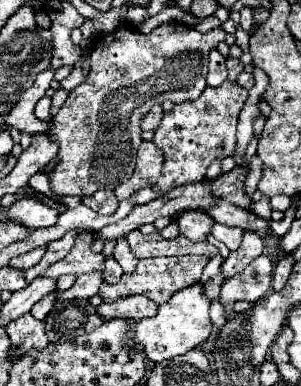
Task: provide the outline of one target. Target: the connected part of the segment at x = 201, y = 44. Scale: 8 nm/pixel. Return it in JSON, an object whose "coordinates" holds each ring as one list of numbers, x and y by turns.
{"coordinates":[[161,24,161,26,157,26,157,28,155,28,151,34,147,34,147,36,139,34,135,28,121,26,121,28,117,28,113,34,107,34,107,36,103,36,103,38,99,38,97,42,93,42,91,54,89,54,91,70,89,70,89,74,85,76,85,80,83,80,75,90,69,90,69,96,67,96,65,104,61,106,61,110,57,112,57,116,53,118,53,128,49,130,49,134,55,136,55,140,59,142,59,152,57,152,57,156,59,156,59,160,61,160,61,162,59,162,59,168,55,168,55,176,51,176,51,192,53,192,53,196,81,196,81,198,83,198,83,196,89,196,89,194,93,194,93,192,97,192,97,190,101,190,101,188,115,190,119,184,125,184,125,182,131,178,133,168,135,168,135,156,137,156,137,148,139,148,139,144,141,144,141,120,143,120,143,116,151,110,153,104,165,102,165,98,179,98,179,100,195,100,195,98,199,98,201,92,203,92,205,86,207,86,205,78,207,78,209,52,211,52,211,48,215,48,219,42,223,42,225,36,227,36,227,32,225,32,221,26,209,30,207,34,201,34,201,32,197,32,195,28,191,28,191,26]]}

